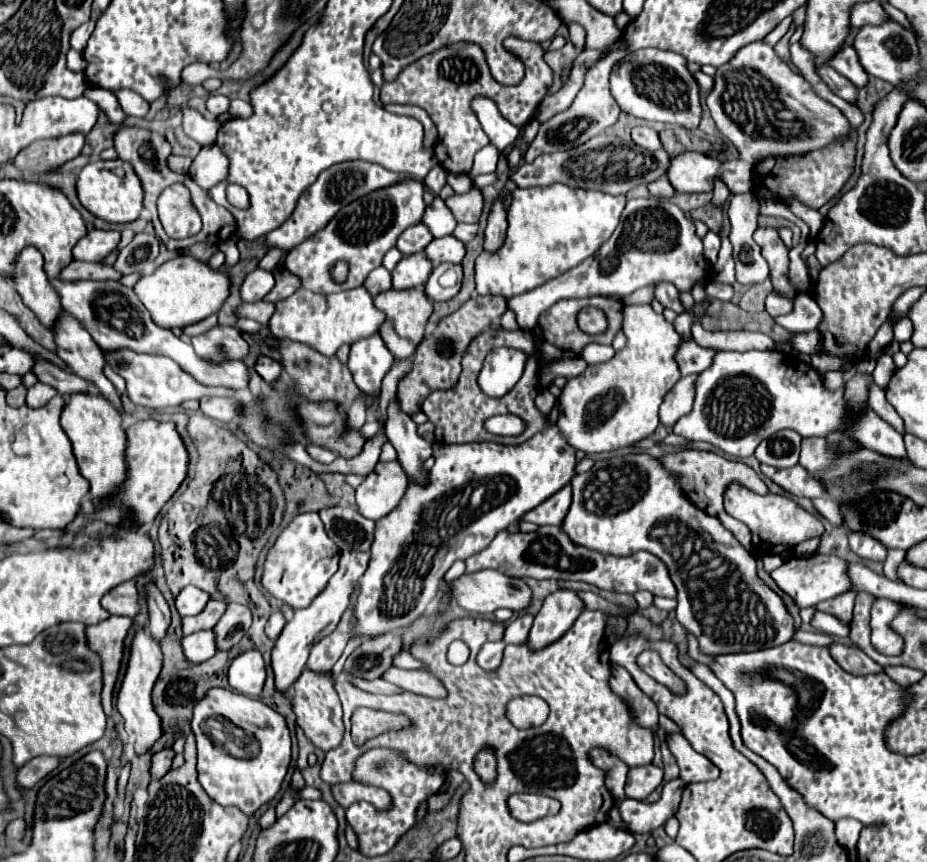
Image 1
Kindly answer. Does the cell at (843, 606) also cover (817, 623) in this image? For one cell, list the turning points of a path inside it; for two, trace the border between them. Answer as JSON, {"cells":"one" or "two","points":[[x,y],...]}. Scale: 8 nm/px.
{"cells":"two","points":[[816,611],[831,614],[831,616],[835,616],[835,618],[838,618],[843,624],[845,624],[845,626],[850,625]]}

